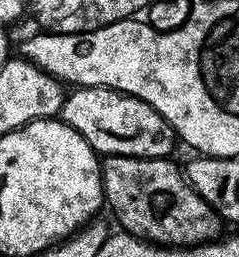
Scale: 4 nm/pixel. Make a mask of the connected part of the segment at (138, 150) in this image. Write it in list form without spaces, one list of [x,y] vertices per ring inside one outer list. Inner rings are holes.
[[[91,85],[71,88],[62,102],[60,120],[84,135],[95,153],[107,157],[169,158],[176,142],[173,127],[163,119],[160,111],[132,95],[121,93],[119,89]]]

